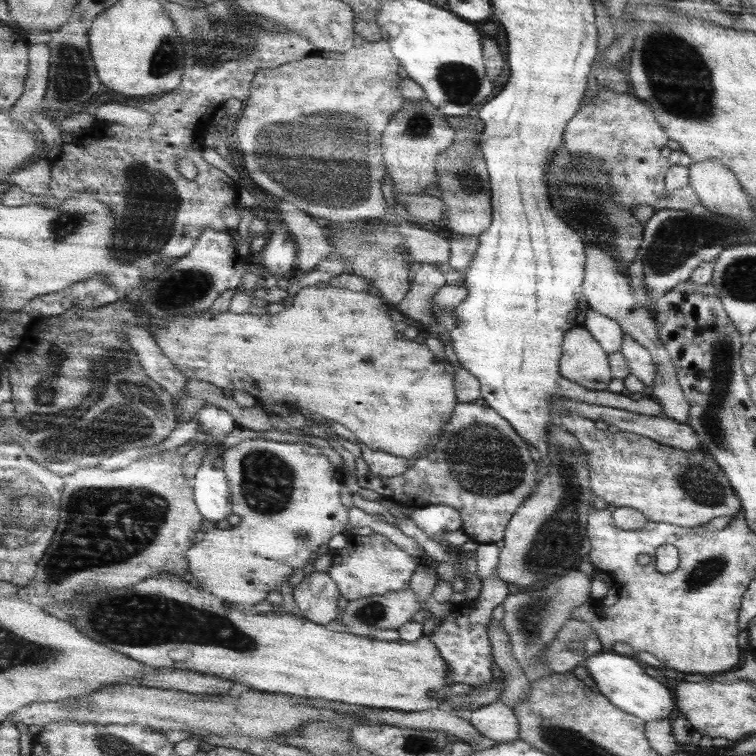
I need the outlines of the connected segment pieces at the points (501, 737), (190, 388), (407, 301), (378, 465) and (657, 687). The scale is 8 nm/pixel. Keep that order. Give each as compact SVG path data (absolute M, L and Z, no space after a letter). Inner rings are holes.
M501 700L495 704L485 704L479 710L461 712L461 716L467 716L483 736L493 738L497 744L509 744L521 736L521 722L515 708L501 704Z
M189 380L185 392L187 392L187 396L203 398L209 406L217 406L217 408L223 408L223 410L231 412L237 418L239 426L243 426L243 428L251 428L251 430L257 430L257 432L275 430L271 414L265 410L265 406L257 404L253 408L243 408L243 406L237 404L237 400L225 396L223 390L217 388L215 384L211 384L211 382Z
M423 264L423 268L411 278L411 290L393 308L399 310L403 316L421 322L423 326L429 326L431 328L429 332L433 332L435 338L443 340L445 358L455 366L461 366L461 360L453 348L451 332L445 326L441 326L433 310L433 296L439 294L443 286L445 286L445 276L441 274L441 270L437 266Z
M359 444L359 448L361 448L361 454L363 454L365 462L373 470L373 476L379 476L379 478L403 476L415 462L415 460L409 460L409 458L387 454L383 450L373 450L373 448L363 446L363 444Z
M601 652L593 658L589 658L585 664L587 672L591 674L591 678L595 680L597 688L609 696L609 700L613 700L613 704L617 704L617 708L629 712L631 716L643 720L645 724L649 722L661 722L663 718L667 718L671 714L673 708L677 708L673 694L659 684L657 680L653 680L651 676L647 676L641 666L631 660L629 656L621 656L615 652Z

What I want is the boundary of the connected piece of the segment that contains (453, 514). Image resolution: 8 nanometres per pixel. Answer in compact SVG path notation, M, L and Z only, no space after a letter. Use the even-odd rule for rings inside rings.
M429 506L415 510L413 520L429 538L453 534L463 528L463 512L453 510L451 506Z

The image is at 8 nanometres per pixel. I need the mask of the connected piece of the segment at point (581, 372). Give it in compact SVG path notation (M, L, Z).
M577 326L567 334L561 372L563 378L591 392L607 392L609 382L615 378L609 352L605 352L601 342L585 326Z

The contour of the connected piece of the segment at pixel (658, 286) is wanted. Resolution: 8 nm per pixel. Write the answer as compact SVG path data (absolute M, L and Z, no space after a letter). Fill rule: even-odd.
M697 204L687 210L657 210L643 226L643 240L637 250L643 264L643 286L651 300L661 298L669 290L685 284L695 268L701 264L713 264L725 248L739 246L739 236L745 228L739 228L737 220L715 214Z

